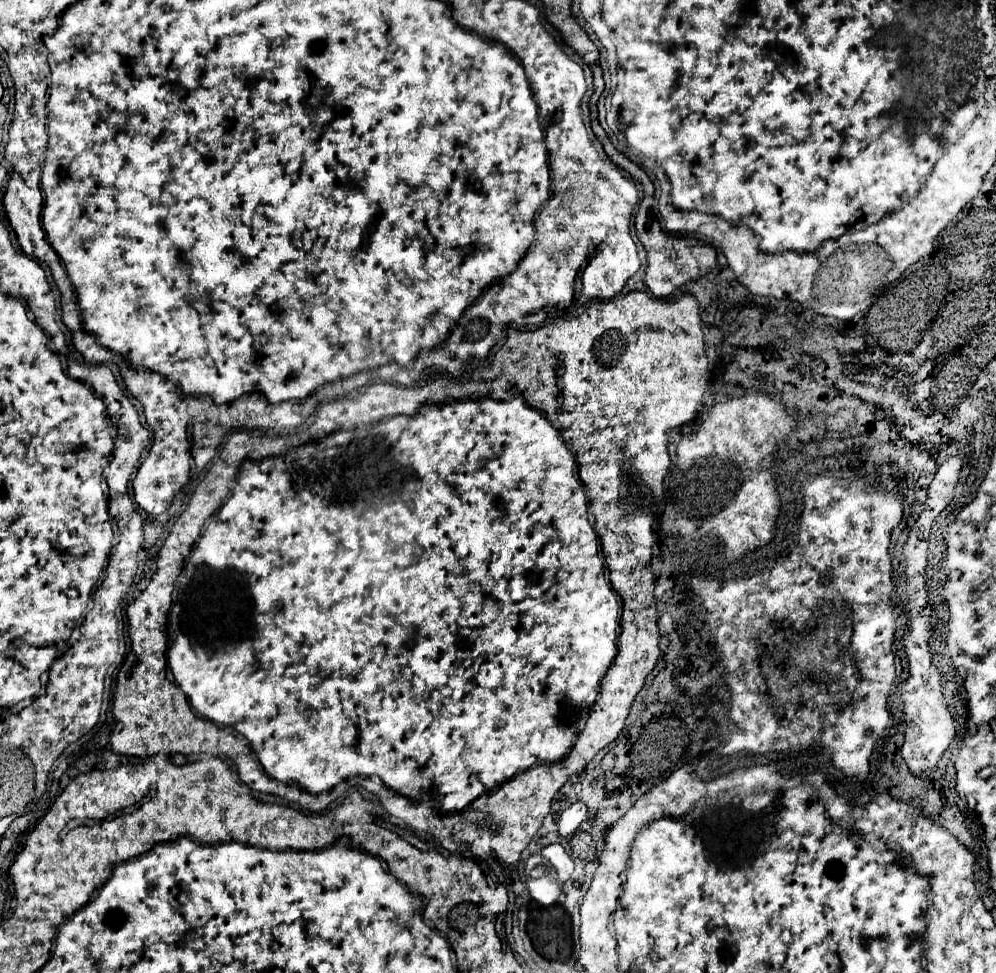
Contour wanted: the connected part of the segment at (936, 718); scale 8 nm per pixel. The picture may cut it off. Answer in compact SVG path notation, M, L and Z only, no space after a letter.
M927 660L927 668L923 668L923 672L909 672L909 678L901 690L901 698L905 714L905 744L901 748L901 756L913 776L931 780L931 774L937 770L939 758L955 736L953 718L945 706L941 692L941 674L931 660Z

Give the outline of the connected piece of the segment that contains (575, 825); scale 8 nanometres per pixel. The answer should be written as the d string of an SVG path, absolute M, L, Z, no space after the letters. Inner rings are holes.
M575 802L573 806L569 806L563 814L561 814L561 818L559 818L559 836L563 836L563 838L569 838L569 836L573 836L577 830L579 830L579 826L581 826L581 822L587 818L587 808L585 808L585 804L581 804L581 802Z

